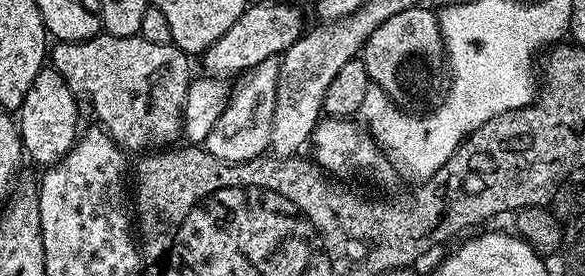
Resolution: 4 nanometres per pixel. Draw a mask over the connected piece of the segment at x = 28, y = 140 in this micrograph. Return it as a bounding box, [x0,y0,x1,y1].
[19,68,79,168]

